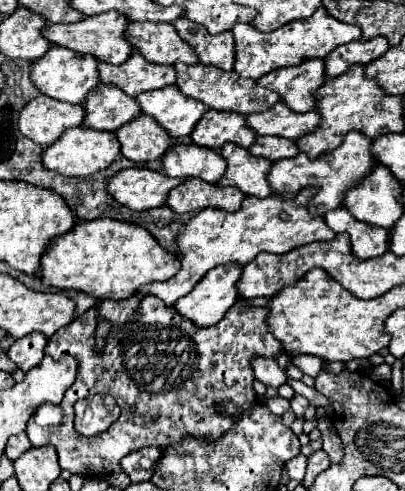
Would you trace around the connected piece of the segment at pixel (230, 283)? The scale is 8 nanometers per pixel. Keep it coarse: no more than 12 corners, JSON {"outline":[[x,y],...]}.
{"outline":[[241,264],[213,268],[175,310],[217,324],[239,298]]}

